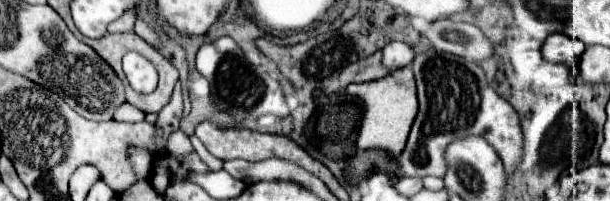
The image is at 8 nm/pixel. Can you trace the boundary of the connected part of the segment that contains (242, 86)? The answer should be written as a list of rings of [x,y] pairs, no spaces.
[[[219,37],[213,43],[203,43],[197,53],[197,69],[213,87],[213,95],[219,105],[213,119],[219,125],[237,125],[243,119],[255,119],[265,113],[273,113],[277,117],[289,115],[281,83],[265,69],[265,65],[253,69],[249,63],[245,63],[241,47],[231,37]]]

